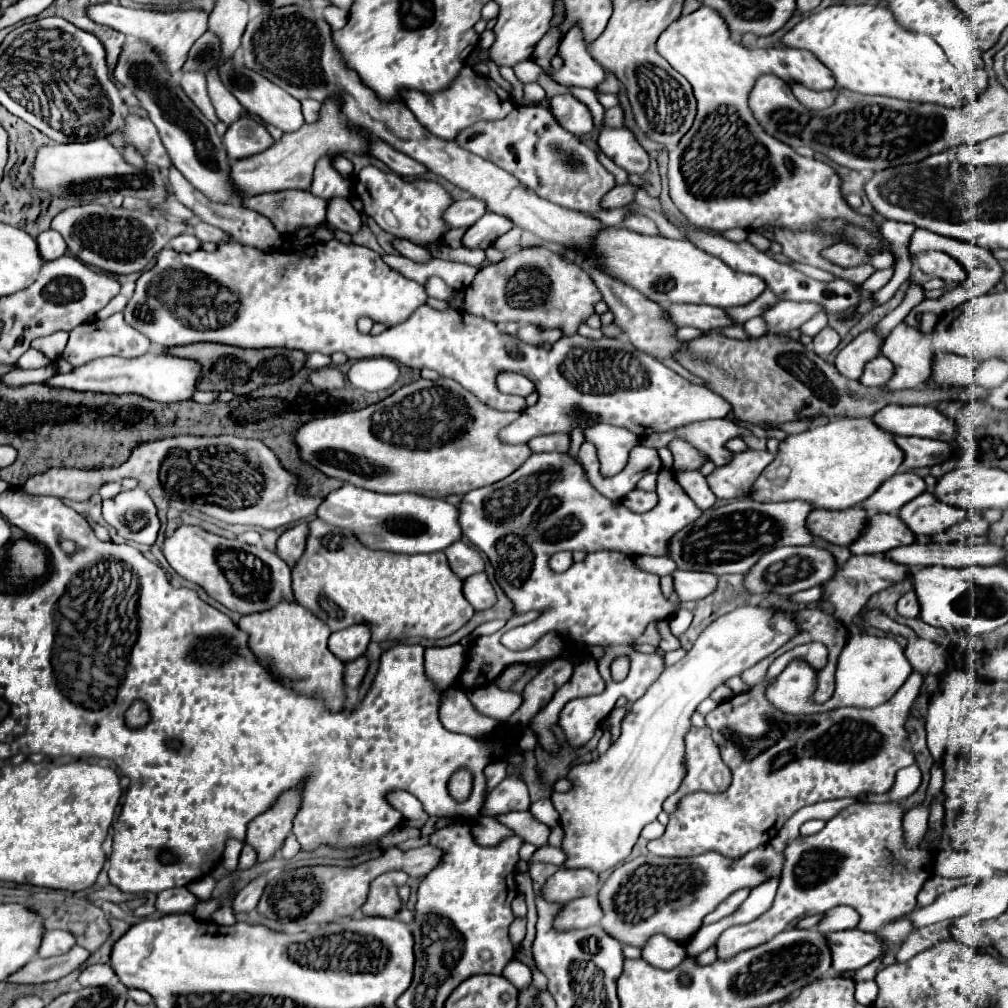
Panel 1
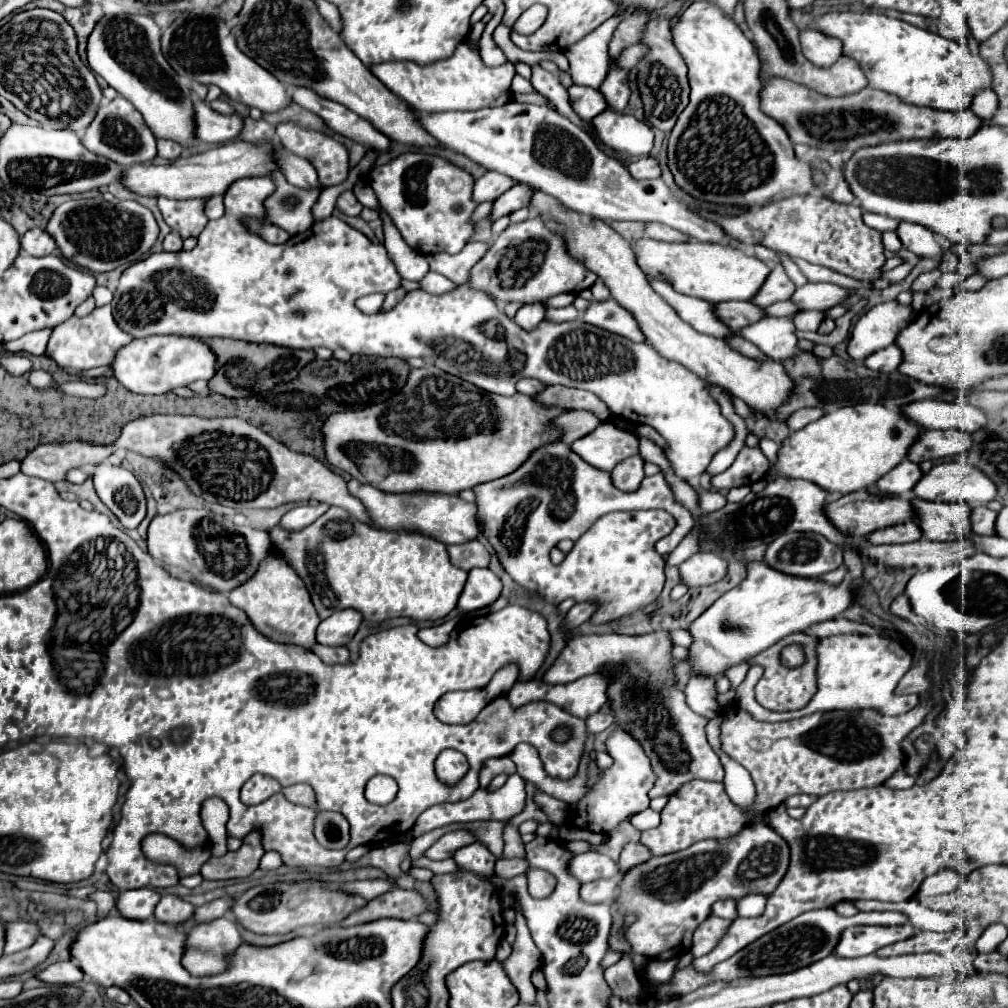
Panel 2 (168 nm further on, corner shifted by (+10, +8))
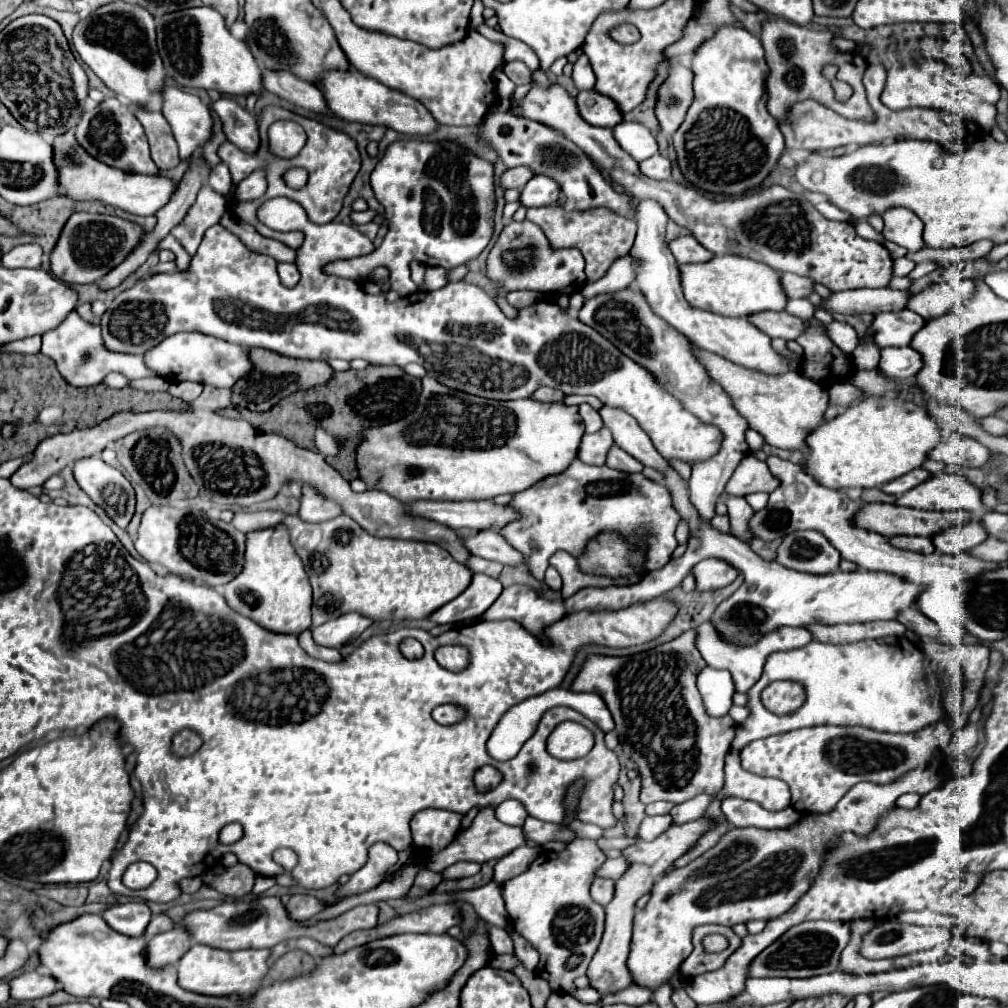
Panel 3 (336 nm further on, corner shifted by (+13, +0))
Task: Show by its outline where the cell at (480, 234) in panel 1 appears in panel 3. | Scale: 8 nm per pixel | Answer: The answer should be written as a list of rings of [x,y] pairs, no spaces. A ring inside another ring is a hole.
[[[534,176],[522,190],[520,204],[526,208],[532,206],[550,206],[558,202],[560,188],[556,180],[550,180],[550,176]]]

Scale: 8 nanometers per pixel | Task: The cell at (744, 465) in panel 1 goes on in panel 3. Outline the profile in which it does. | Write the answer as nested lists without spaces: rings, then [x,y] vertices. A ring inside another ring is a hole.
[[[746,454],[736,466],[730,482],[726,484],[726,494],[748,496],[752,492],[774,492],[778,488],[778,478],[772,476],[766,462],[760,462],[754,454]]]

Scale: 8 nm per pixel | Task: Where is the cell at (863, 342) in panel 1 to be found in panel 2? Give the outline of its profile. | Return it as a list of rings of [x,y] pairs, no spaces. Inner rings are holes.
[[[899,302],[877,304],[855,324],[847,342],[847,354],[853,360],[865,360],[869,354],[893,344],[897,332],[911,322],[913,310]]]

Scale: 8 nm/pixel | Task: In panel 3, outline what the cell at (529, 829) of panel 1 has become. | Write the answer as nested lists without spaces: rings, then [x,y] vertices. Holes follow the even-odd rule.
[[[576,838],[562,852],[544,850],[532,862],[532,866],[526,872],[522,872],[522,876],[516,876],[502,884],[502,896],[506,902],[510,924],[540,954],[538,974],[550,984],[552,990],[560,990],[568,994],[572,990],[574,978],[586,972],[600,944],[600,938],[604,932],[604,908],[592,900],[590,884],[596,878],[596,872],[604,862],[606,862],[606,854],[598,848],[596,840]]]

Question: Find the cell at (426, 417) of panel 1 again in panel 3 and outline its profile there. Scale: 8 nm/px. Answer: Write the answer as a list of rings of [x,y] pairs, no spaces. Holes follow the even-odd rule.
[[[426,376],[426,378],[422,378],[422,394],[420,394],[416,410],[412,414],[408,414],[406,418],[398,420],[398,422],[392,422],[392,424],[380,426],[380,428],[368,428],[364,432],[364,442],[358,446],[356,462],[358,462],[360,478],[364,482],[368,482],[370,486],[376,486],[378,490],[388,492],[390,496],[398,498],[404,504],[408,504],[412,500],[470,500],[470,498],[482,500],[482,498],[496,498],[500,494],[522,492],[524,488],[530,488],[530,486],[538,484],[546,476],[556,476],[556,474],[564,472],[570,466],[570,462],[578,456],[578,446],[580,446],[582,436],[584,436],[584,424],[582,424],[582,418],[578,416],[578,406],[566,406],[564,402],[546,404],[546,402],[538,402],[538,400],[532,400],[532,398],[510,400],[510,402],[486,400],[486,398],[478,398],[478,396],[472,396],[472,394],[466,394],[466,392],[446,388],[438,380]]]

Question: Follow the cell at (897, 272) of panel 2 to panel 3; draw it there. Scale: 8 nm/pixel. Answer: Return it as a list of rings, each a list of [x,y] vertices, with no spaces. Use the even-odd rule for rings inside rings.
[[[922,262],[922,264],[916,264],[916,268],[914,268],[908,276],[910,276],[912,280],[918,280],[918,278],[930,274],[934,268],[938,268],[938,264],[934,264],[934,262]]]

